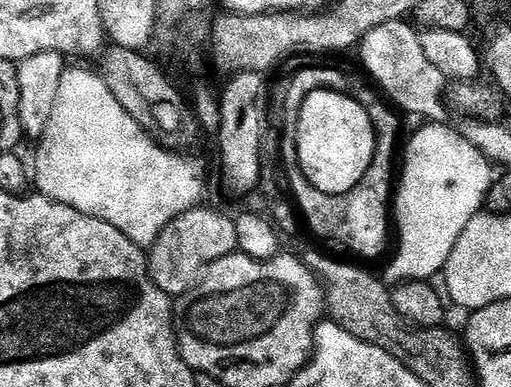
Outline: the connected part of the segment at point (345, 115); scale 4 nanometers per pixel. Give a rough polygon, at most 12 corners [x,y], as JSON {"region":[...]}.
{"region":[[340,89],[312,91],[296,156],[316,191],[362,181],[376,130]]}

